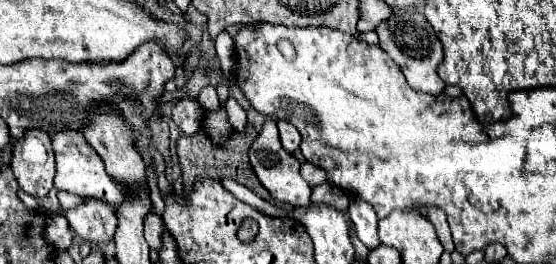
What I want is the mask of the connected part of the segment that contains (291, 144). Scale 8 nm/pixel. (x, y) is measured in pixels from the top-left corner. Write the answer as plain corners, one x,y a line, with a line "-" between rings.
278,120
278,128
280,128
280,142
282,142
284,150
294,152
294,150
300,146
300,134
298,134
298,128
292,126
292,124
286,122
286,120

